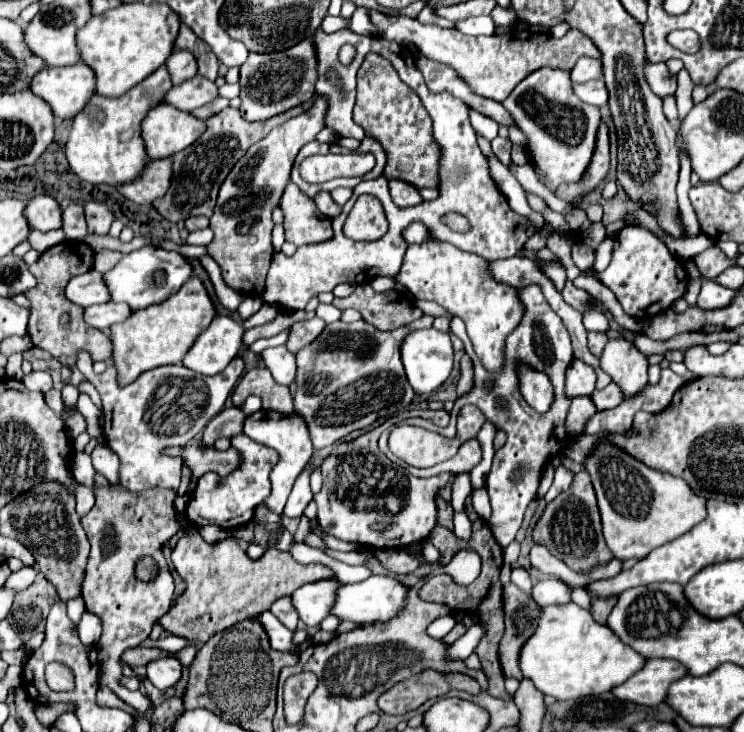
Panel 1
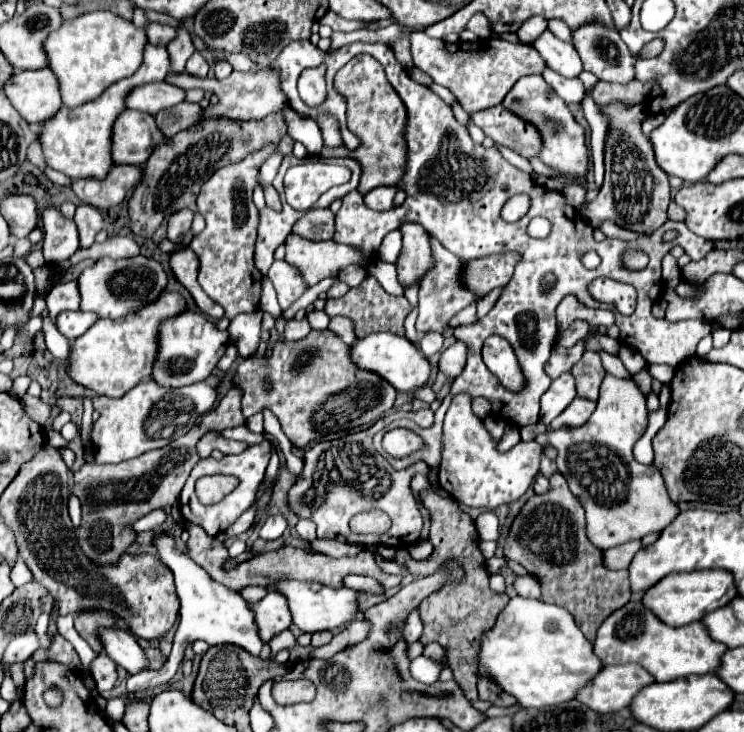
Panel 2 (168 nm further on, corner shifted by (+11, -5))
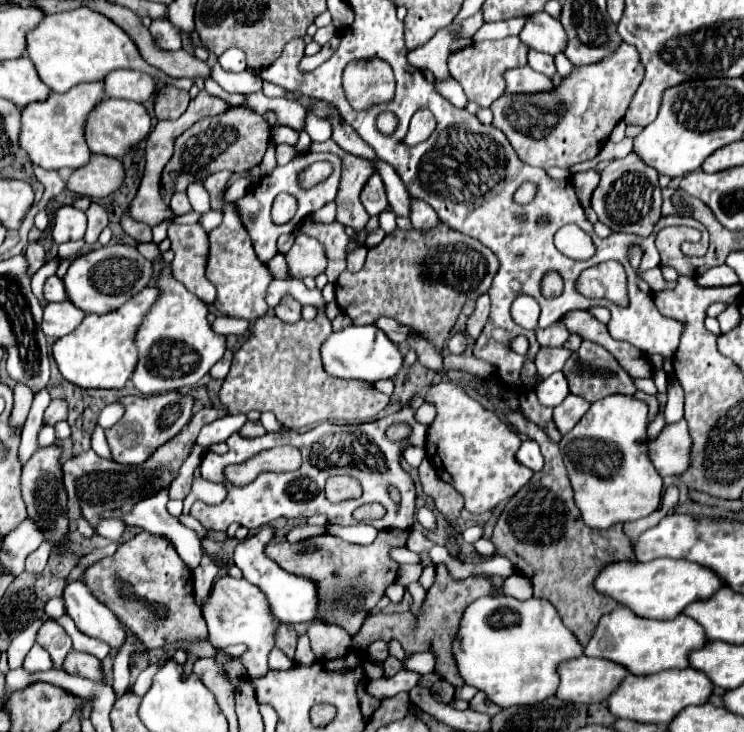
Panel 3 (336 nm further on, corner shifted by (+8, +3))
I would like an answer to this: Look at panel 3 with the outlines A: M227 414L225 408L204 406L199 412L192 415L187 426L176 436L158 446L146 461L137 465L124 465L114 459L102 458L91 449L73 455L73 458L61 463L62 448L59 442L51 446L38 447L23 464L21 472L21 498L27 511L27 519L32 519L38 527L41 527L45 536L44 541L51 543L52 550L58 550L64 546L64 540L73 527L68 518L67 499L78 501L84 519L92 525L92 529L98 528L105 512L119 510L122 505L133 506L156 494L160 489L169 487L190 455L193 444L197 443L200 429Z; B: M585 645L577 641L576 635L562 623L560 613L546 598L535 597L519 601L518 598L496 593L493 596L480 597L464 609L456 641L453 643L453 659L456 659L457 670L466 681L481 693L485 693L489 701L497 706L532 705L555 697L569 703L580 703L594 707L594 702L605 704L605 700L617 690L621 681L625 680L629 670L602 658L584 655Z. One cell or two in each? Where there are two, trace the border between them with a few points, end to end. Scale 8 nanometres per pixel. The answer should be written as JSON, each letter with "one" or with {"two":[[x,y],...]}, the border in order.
{"A":{"two":[[62,463],[62,481],[67,498]]},"B":{"two":[[583,655],[563,661],[556,668],[559,684],[556,687],[555,696]]}}

